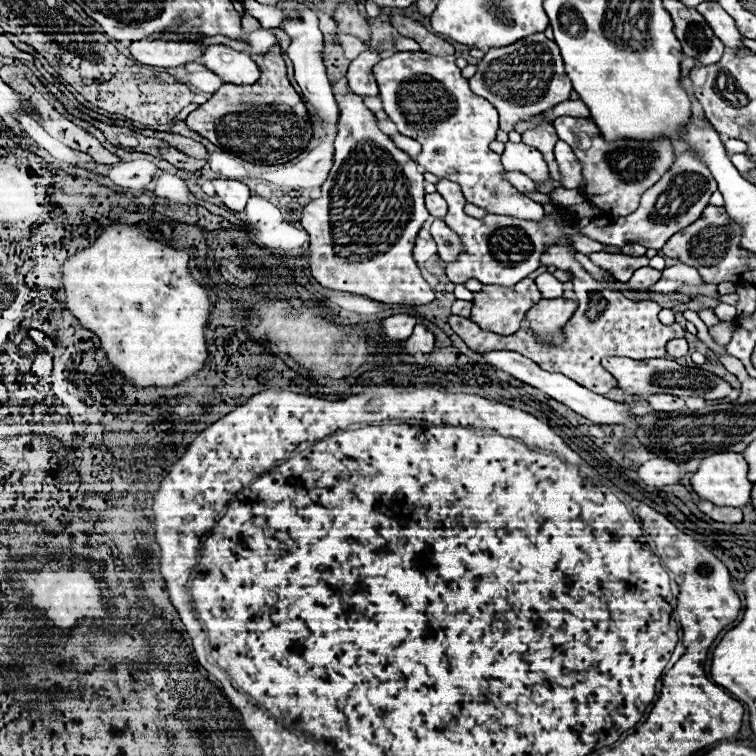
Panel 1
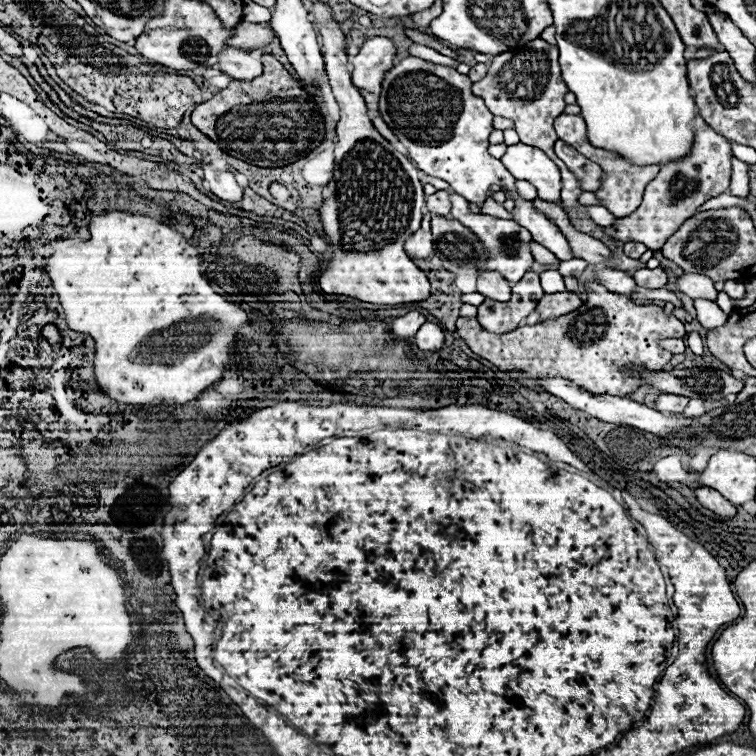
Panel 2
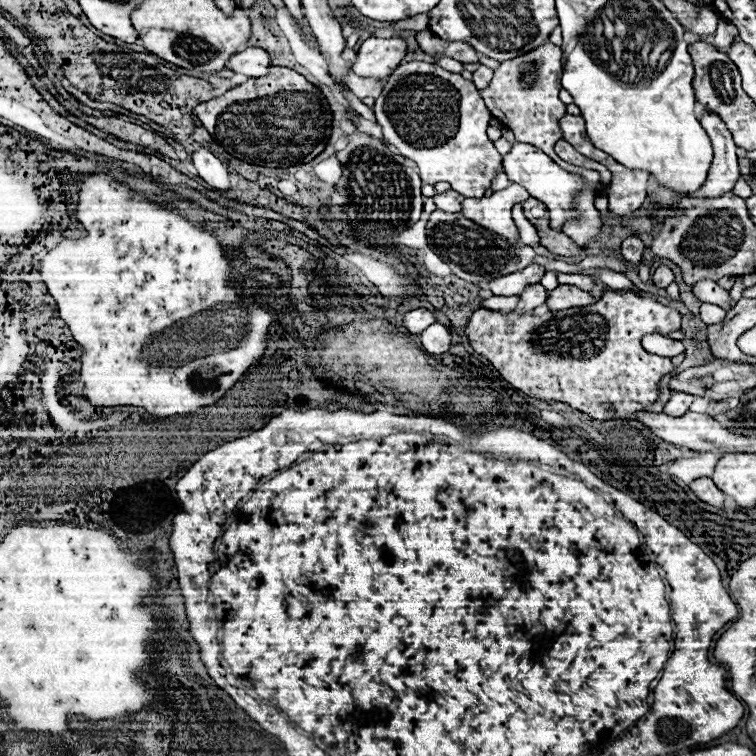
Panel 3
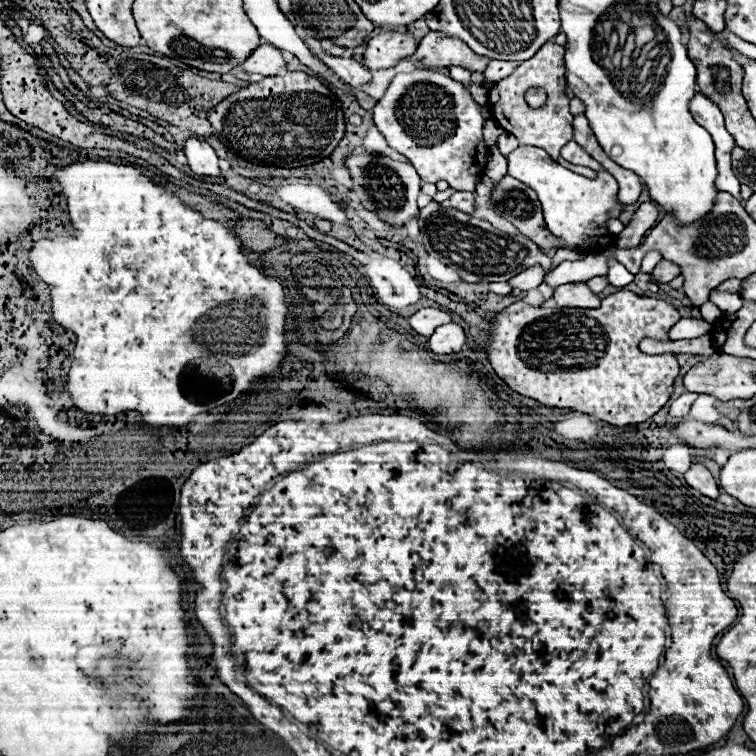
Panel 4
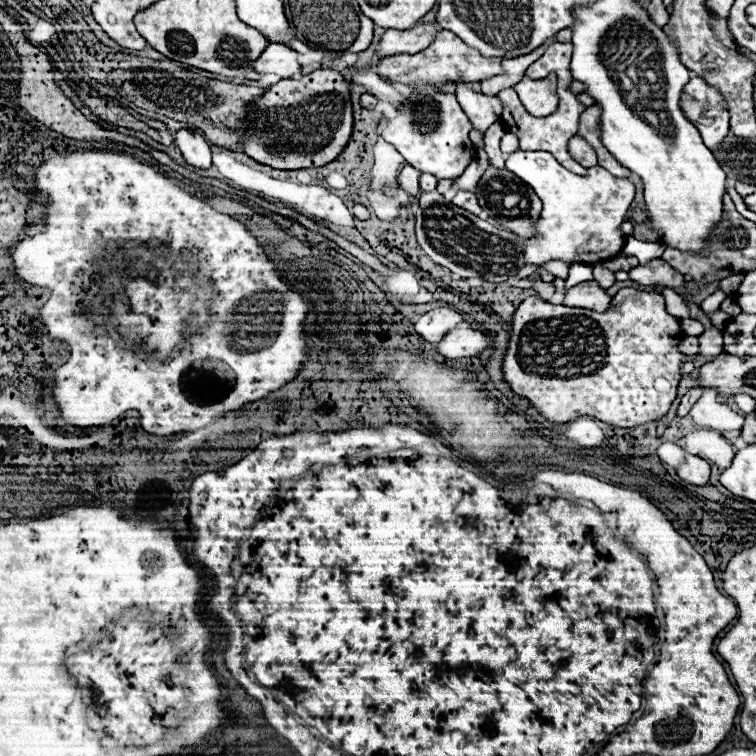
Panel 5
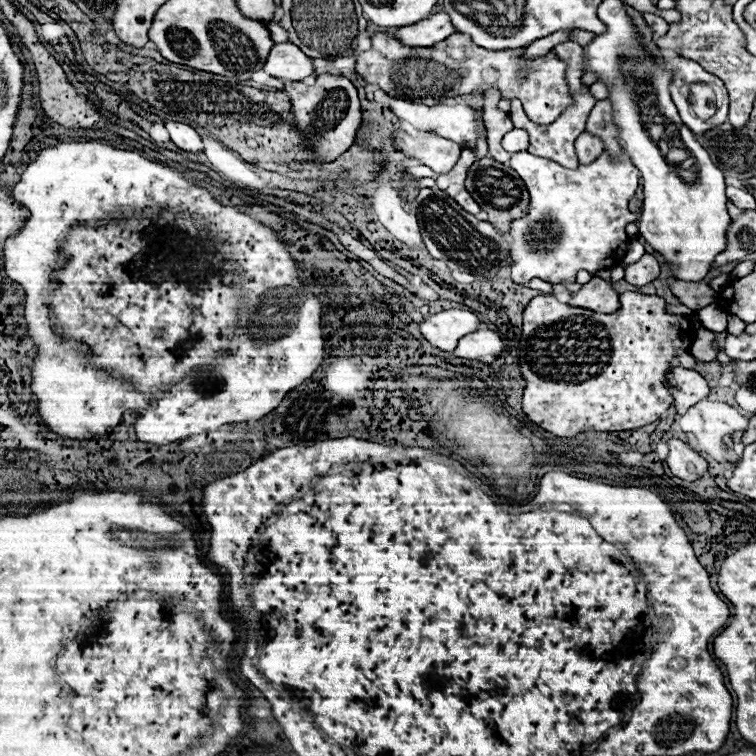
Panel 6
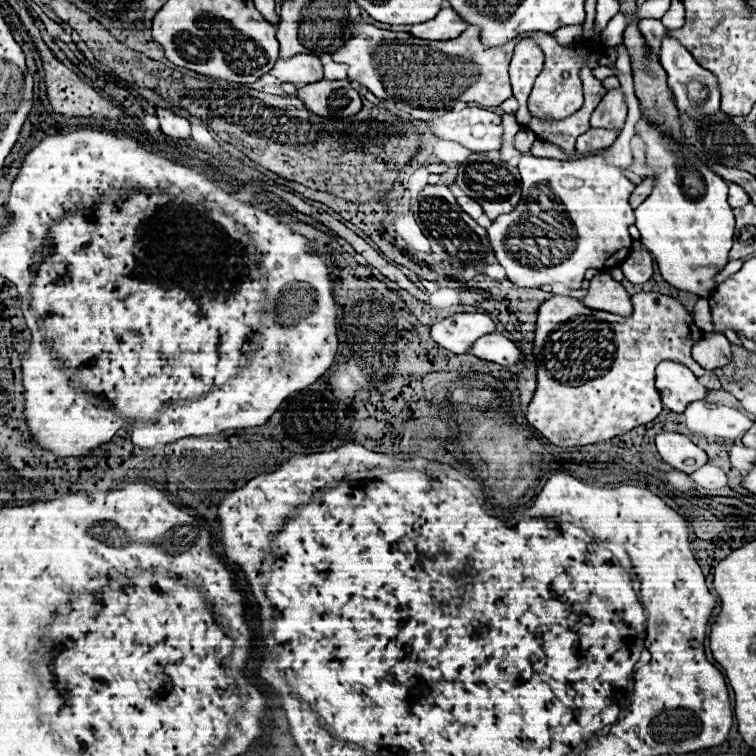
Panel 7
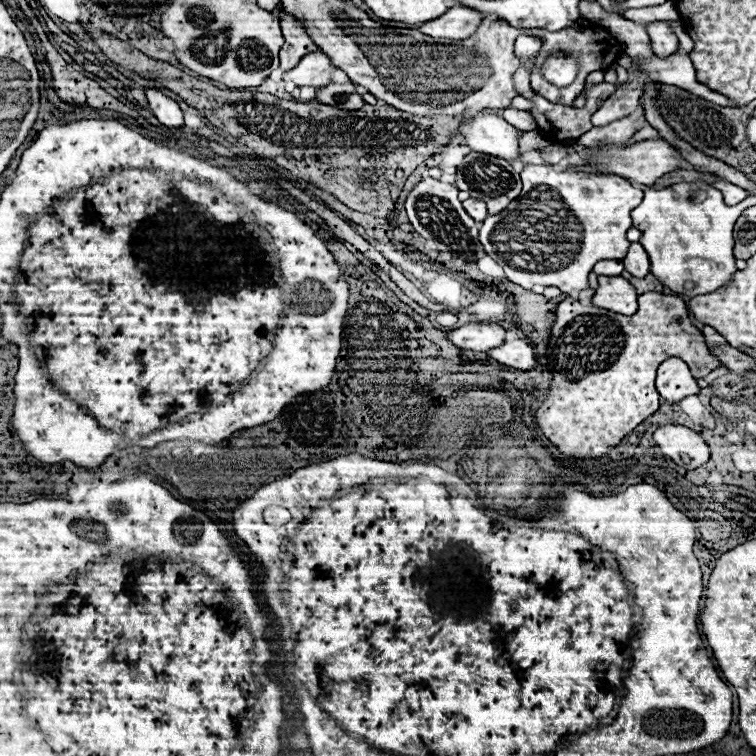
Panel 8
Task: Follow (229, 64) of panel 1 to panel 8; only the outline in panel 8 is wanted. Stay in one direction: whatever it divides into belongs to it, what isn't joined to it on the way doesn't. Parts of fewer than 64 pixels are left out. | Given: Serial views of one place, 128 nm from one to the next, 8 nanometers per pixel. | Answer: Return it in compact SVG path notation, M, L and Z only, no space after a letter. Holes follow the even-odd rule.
M310 52L294 68L286 70L282 74L282 80L294 82L300 88L302 86L322 88L324 84L332 82L332 70L334 70L334 64L330 64L324 52Z

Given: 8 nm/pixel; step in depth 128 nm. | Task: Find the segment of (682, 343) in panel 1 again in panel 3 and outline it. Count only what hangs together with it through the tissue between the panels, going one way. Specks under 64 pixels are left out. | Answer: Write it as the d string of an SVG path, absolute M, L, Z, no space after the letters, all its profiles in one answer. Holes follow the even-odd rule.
M648 334L642 338L642 346L652 352L652 354L660 354L660 356L678 356L684 352L684 344L680 340L672 340L668 336L662 334Z

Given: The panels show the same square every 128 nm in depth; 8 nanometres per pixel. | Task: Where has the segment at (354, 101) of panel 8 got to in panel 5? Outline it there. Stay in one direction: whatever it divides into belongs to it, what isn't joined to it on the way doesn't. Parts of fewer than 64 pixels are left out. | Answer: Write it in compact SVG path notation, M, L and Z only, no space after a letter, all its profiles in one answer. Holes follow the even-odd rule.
M314 70L298 78L286 78L248 102L244 140L240 148L252 160L278 168L300 170L332 162L352 134L350 82L336 70Z

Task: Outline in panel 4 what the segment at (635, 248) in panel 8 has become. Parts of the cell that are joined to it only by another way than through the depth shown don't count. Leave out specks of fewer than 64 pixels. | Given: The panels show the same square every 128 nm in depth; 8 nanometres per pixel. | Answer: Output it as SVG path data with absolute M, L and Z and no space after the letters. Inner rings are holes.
M660 260L658 266L652 270L652 278L660 284L668 284L672 282L676 276L680 276L680 268L668 260Z

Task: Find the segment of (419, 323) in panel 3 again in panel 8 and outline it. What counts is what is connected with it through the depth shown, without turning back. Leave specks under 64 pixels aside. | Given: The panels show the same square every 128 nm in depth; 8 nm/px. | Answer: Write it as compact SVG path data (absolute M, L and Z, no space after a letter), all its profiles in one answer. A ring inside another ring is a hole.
M468 322L460 328L454 328L446 332L446 338L462 350L474 350L474 352L486 352L488 348L494 348L496 344L504 342L506 330L492 322Z

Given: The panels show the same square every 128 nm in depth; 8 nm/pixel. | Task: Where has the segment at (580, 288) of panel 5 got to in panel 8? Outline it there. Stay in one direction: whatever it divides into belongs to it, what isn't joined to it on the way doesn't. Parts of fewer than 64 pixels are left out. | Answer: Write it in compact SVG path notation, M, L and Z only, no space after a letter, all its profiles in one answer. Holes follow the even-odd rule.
M598 276L598 288L592 296L592 304L616 314L632 316L638 310L636 288L622 276Z

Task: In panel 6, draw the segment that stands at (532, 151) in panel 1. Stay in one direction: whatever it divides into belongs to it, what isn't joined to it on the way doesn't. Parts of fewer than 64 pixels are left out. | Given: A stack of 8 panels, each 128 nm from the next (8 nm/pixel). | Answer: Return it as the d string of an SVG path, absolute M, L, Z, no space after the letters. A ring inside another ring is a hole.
M516 152L510 158L510 168L520 174L530 192L530 210L526 218L514 220L510 230L512 242L508 250L508 260L514 282L526 284L530 278L542 278L550 284L576 282L578 270L596 272L600 268L610 268L624 258L628 248L628 234L624 226L628 222L636 222L638 218L628 210L628 202L638 188L638 170L626 158L626 154L618 162L614 162L608 154L602 154L592 164L580 164L578 170L568 170L550 158L534 156L530 152Z

